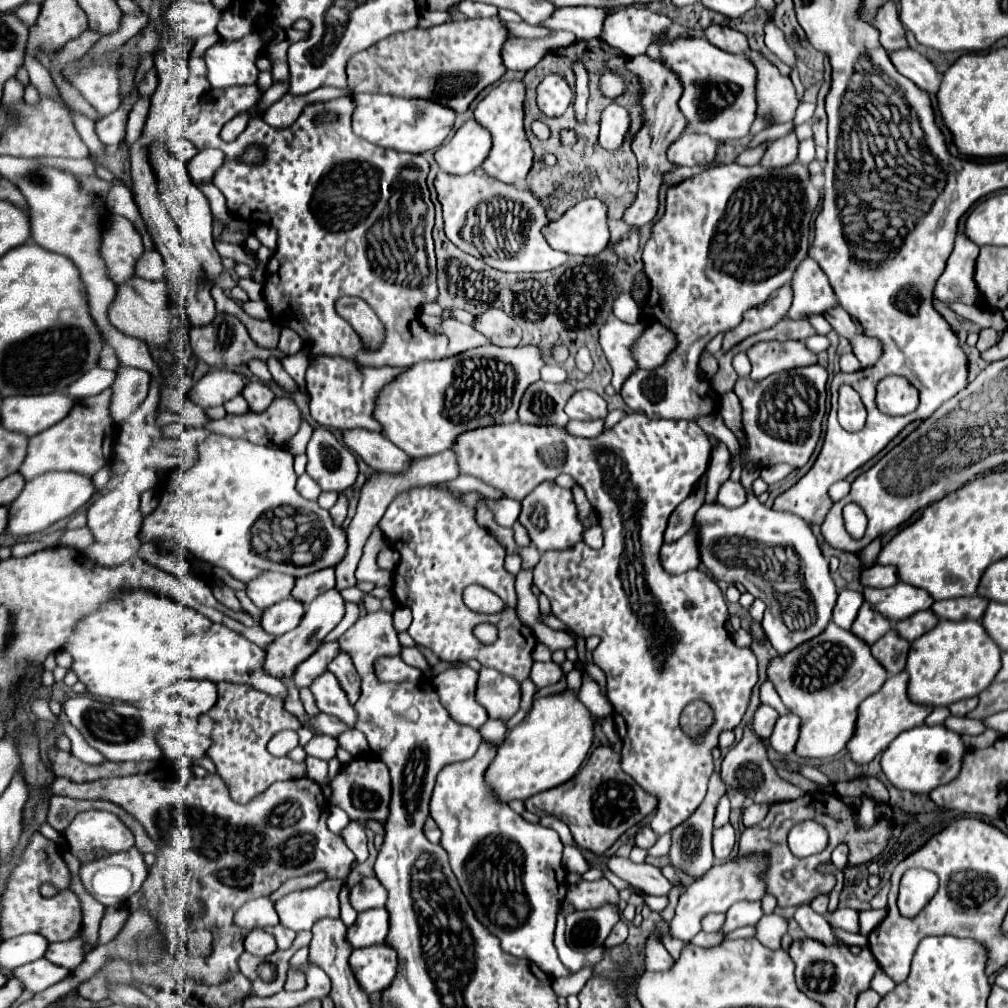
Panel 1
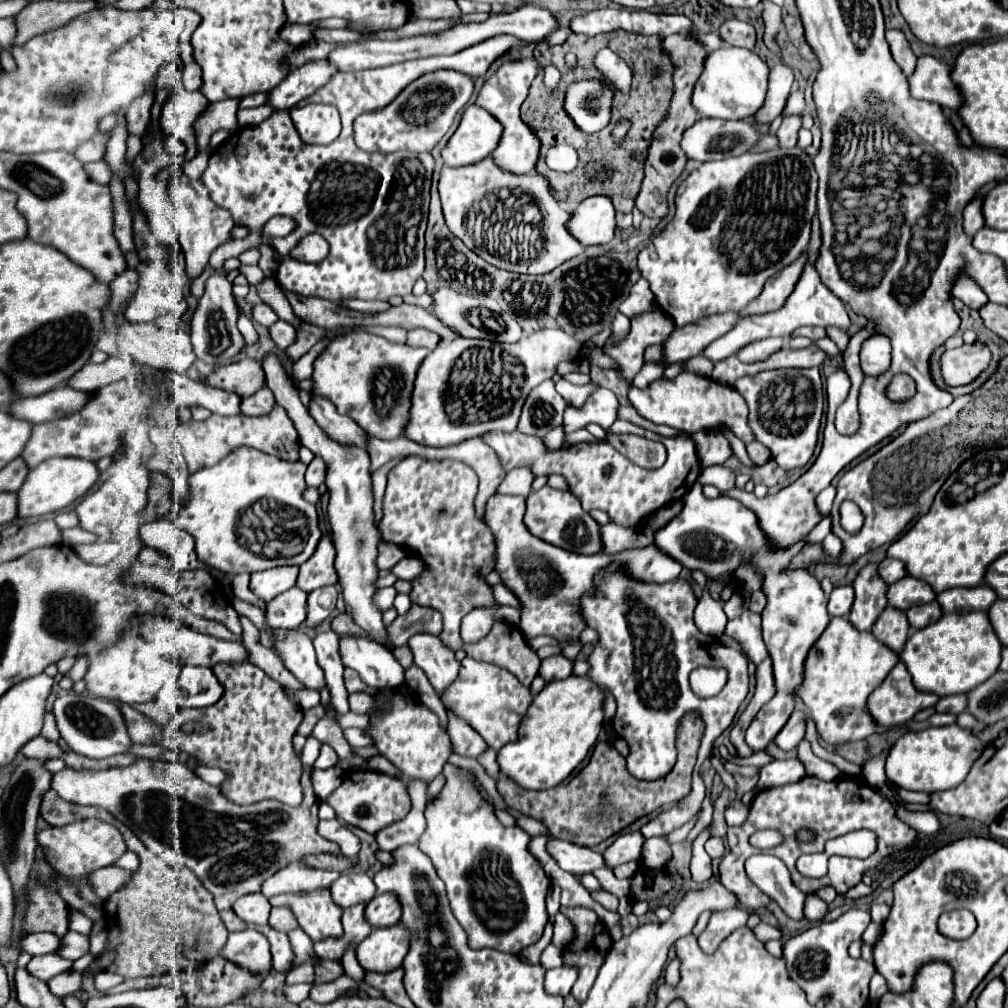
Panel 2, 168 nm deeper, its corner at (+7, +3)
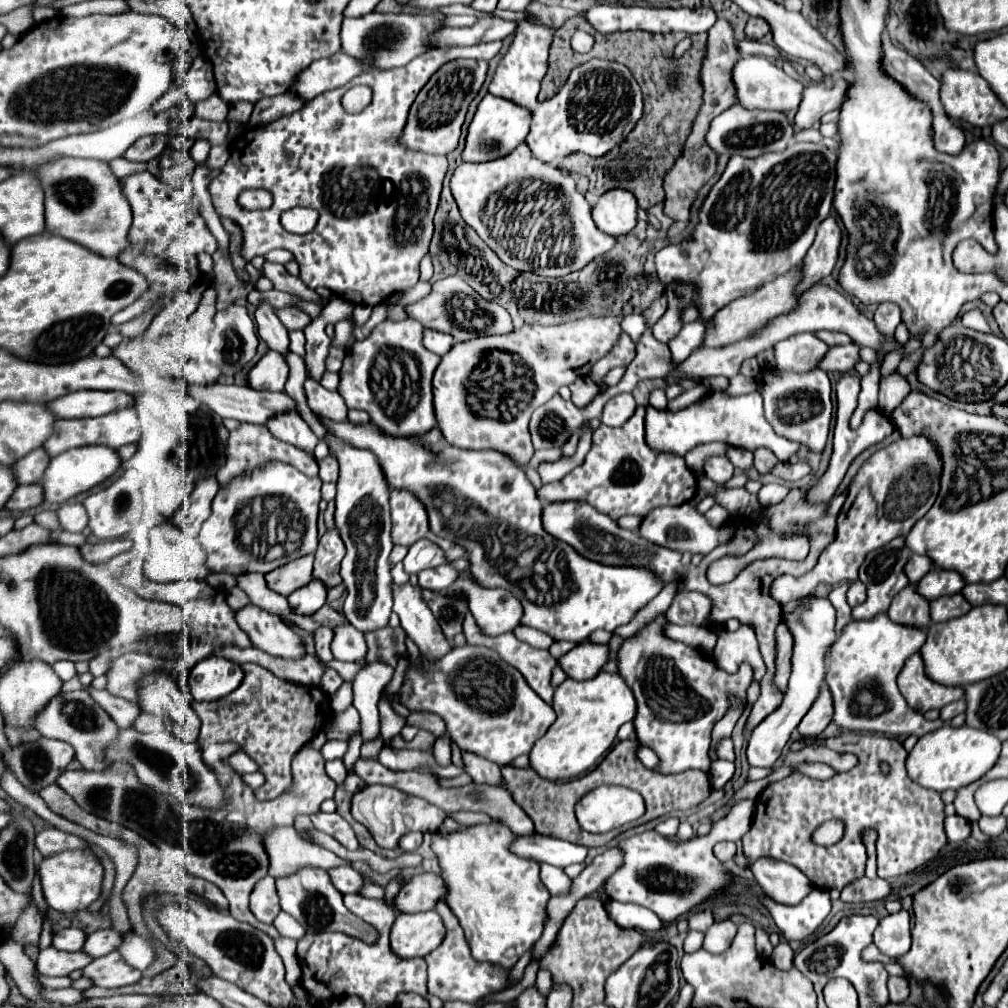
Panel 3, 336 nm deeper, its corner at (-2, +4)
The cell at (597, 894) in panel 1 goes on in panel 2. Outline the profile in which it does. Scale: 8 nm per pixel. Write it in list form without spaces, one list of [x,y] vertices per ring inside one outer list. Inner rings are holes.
[[[575,907],[575,909],[563,909],[563,913],[569,917],[569,921],[573,923],[575,927],[575,937],[573,941],[565,947],[563,951],[563,965],[573,965],[579,973],[573,989],[571,989],[571,995],[575,997],[575,1001],[585,1001],[589,989],[593,987],[595,983],[595,977],[597,977],[597,971],[599,967],[603,965],[605,957],[609,955],[609,949],[611,949],[611,935],[607,931],[607,927],[599,921],[597,913],[593,909],[585,909],[585,907]]]

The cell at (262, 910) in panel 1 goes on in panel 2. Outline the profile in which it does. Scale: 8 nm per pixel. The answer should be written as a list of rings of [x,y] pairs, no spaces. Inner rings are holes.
[[[251,893],[251,895],[243,895],[241,899],[237,899],[235,905],[233,905],[233,911],[245,923],[267,925],[271,905],[269,905],[269,901],[267,901],[267,897],[263,893]]]

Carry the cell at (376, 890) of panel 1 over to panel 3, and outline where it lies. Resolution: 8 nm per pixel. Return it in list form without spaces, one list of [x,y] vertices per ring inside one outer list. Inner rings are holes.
[[[340,866],[328,872],[332,878],[332,884],[342,892],[342,894],[358,894],[364,886],[364,876],[358,874],[352,866]]]

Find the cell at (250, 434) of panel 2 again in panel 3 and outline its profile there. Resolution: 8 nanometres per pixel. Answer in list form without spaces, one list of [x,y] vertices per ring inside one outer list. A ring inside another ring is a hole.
[[[244,422],[236,430],[232,430],[230,436],[228,436],[228,440],[226,440],[226,460],[224,460],[224,464],[220,466],[220,470],[216,474],[218,483],[220,486],[222,484],[227,484],[228,486],[230,484],[230,478],[234,478],[238,474],[244,474],[244,472],[250,472],[252,468],[256,468],[258,464],[264,464],[266,460],[288,462],[294,468],[298,468],[300,472],[304,472],[306,476],[316,476],[318,474],[318,462],[316,462],[314,456],[310,456],[310,452],[274,438],[272,432],[266,426]]]

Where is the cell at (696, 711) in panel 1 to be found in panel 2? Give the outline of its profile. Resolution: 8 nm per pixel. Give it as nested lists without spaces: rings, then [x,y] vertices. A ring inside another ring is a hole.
[[[691,713],[681,721],[679,727],[679,759],[671,773],[657,781],[639,781],[625,769],[625,757],[607,741],[599,741],[593,749],[593,755],[589,763],[567,783],[561,783],[553,789],[545,791],[529,791],[521,789],[513,783],[509,777],[499,777],[497,791],[503,797],[505,805],[511,809],[517,809],[537,821],[541,821],[549,833],[557,839],[583,845],[583,847],[595,847],[607,837],[619,833],[623,827],[631,825],[643,815],[653,813],[655,809],[663,805],[671,805],[681,801],[689,795],[691,789],[691,773],[697,759],[699,741],[703,735],[703,723],[701,719]]]

